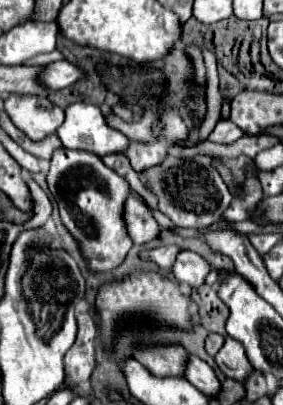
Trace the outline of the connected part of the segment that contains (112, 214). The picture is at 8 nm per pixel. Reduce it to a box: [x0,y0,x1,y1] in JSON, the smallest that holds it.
[46,146,132,272]

